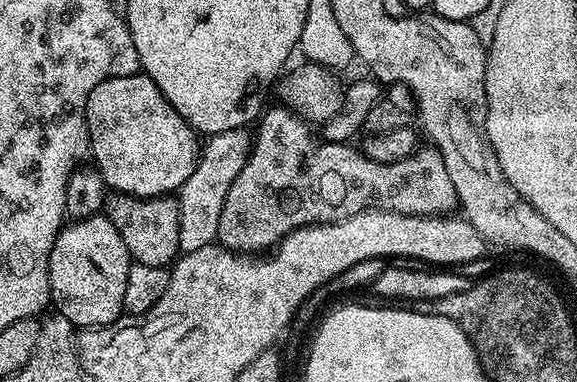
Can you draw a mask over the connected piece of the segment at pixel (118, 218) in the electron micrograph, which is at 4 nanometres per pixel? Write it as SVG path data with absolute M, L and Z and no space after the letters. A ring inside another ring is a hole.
M112 192L105 202L105 216L113 223L113 227L117 227L121 239L125 239L125 247L131 252L132 262L140 261L149 267L167 267L180 256L179 202L174 196L140 199L124 193Z

